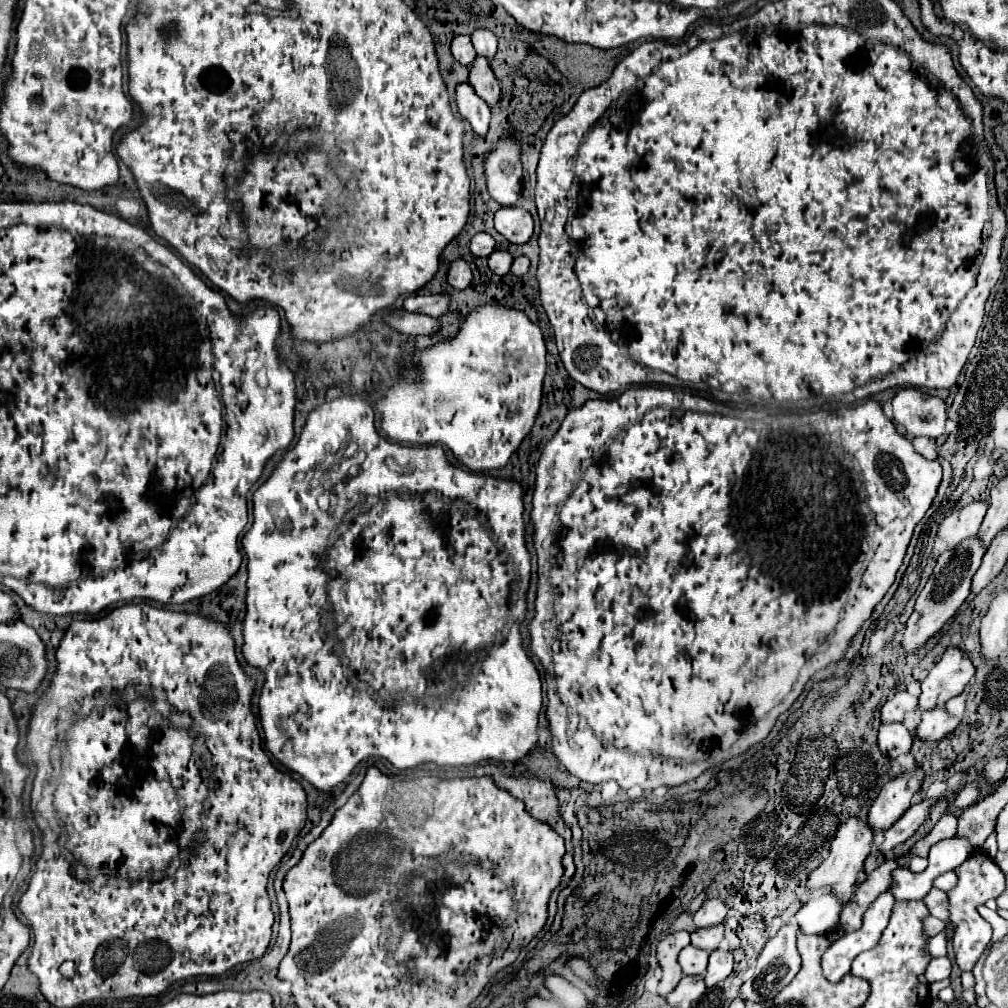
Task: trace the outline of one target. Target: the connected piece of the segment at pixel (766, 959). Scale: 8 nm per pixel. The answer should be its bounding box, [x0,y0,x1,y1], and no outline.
[741,926,801,1002]

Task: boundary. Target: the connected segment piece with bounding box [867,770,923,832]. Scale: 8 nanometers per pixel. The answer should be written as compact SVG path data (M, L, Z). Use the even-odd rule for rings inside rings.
M905 772L887 782L867 812L867 824L873 832L883 832L893 826L911 806L913 794L919 790L923 772Z

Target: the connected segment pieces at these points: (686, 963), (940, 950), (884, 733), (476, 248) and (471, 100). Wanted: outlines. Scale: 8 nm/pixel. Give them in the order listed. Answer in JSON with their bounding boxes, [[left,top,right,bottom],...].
[[679,946,709,976],[929,927,947,956],[879,722,913,758],[471,232,495,256],[455,82,491,136]]

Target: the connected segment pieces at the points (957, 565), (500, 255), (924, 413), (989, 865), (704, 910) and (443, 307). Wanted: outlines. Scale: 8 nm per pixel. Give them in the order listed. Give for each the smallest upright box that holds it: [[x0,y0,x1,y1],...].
[[901,538,985,654],[489,250,513,276],[893,388,945,438],[947,852,1005,972],[693,898,729,928],[403,294,449,318]]

